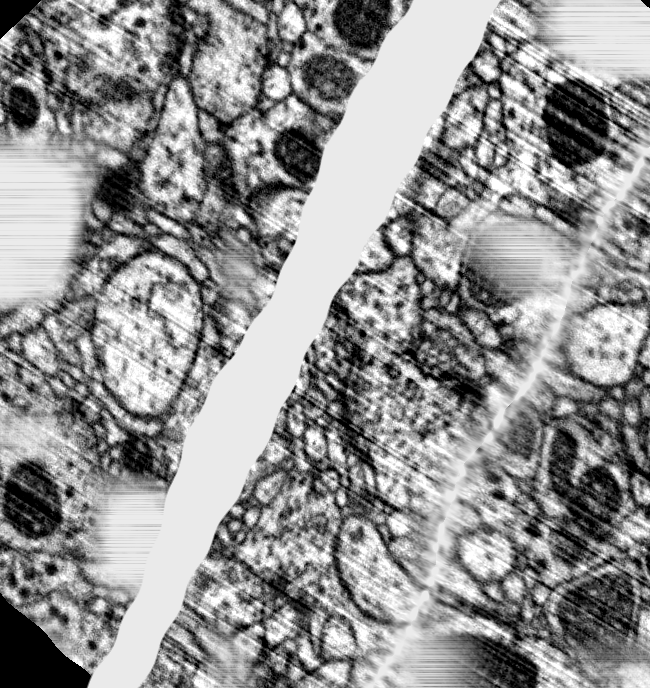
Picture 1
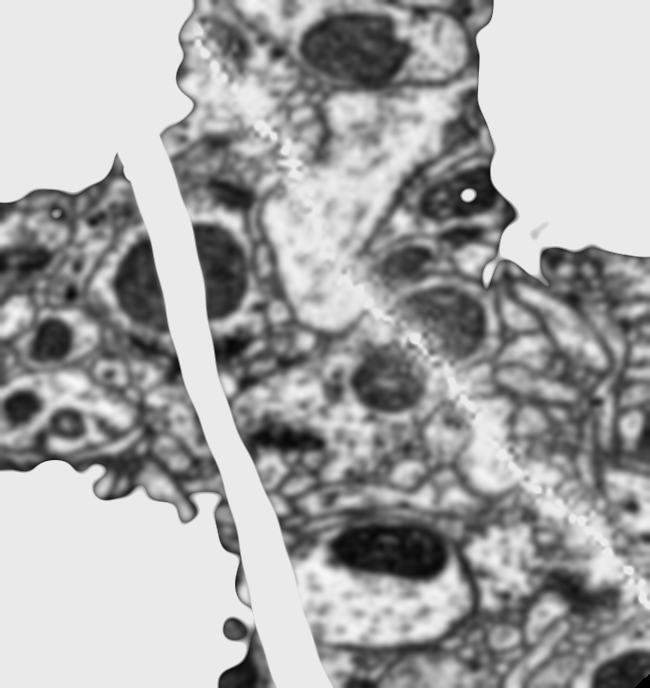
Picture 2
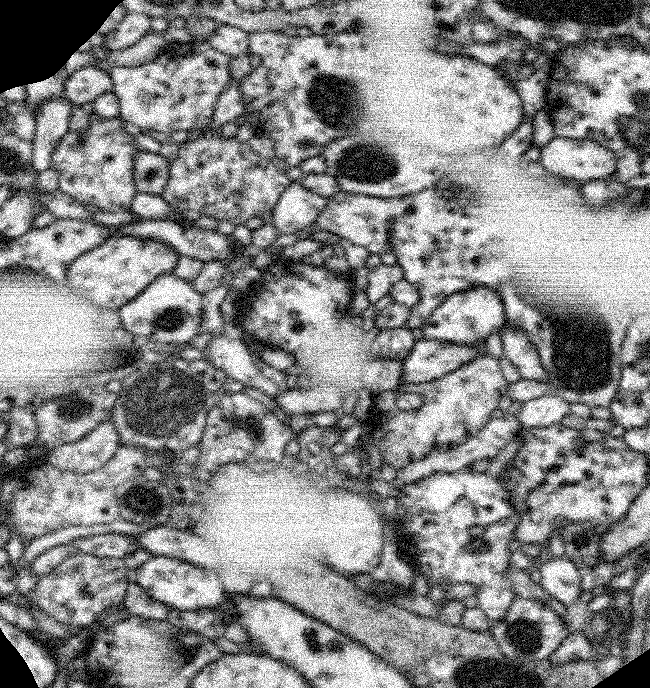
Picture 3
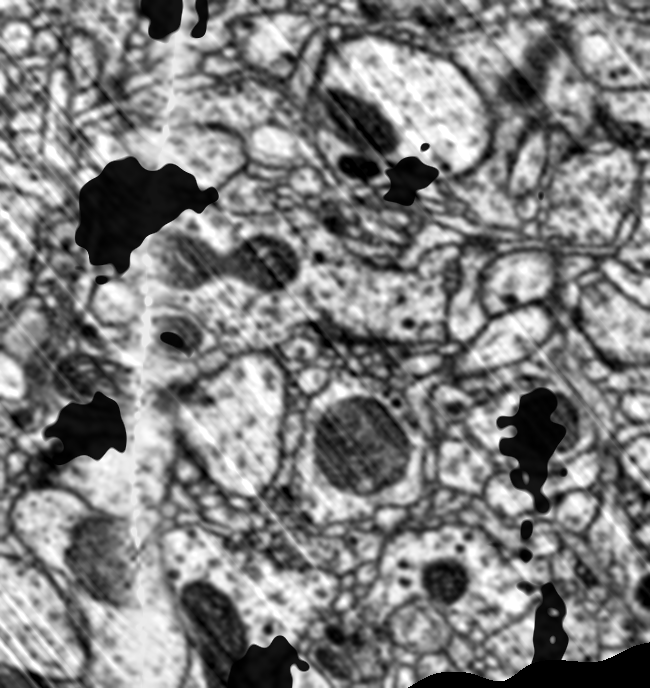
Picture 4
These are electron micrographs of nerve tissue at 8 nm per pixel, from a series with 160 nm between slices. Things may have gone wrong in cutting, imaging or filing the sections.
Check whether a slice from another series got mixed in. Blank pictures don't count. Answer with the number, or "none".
none

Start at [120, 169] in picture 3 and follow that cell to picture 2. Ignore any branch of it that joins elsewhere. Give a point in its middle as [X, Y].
[530, 420]

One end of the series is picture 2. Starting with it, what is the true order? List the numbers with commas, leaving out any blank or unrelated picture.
2, 4, 1, 3

